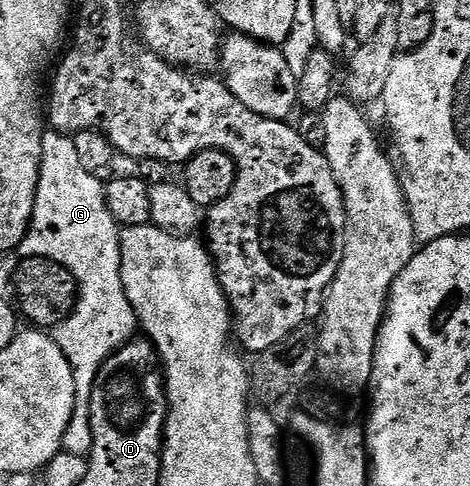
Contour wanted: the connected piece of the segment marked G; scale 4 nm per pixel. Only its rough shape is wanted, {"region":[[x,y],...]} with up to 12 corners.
{"region":[[43,161],[23,257],[82,272],[56,339],[88,380],[130,342],[121,227],[96,177]]}

